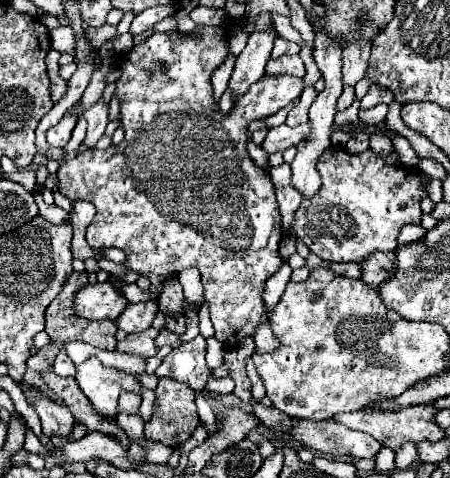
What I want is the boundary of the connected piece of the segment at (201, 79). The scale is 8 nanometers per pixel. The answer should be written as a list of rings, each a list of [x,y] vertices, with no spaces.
[[[198,25],[194,31],[190,33],[180,33],[180,31],[166,31],[166,33],[154,33],[152,37],[148,37],[146,41],[134,45],[128,53],[118,55],[118,69],[120,69],[120,79],[116,81],[116,91],[114,95],[120,99],[120,123],[126,131],[124,141],[114,147],[110,145],[106,151],[82,151],[78,153],[78,157],[74,157],[72,161],[66,161],[60,169],[58,169],[58,181],[60,181],[60,191],[62,195],[66,195],[70,201],[74,199],[86,199],[92,201],[96,205],[96,217],[90,223],[88,231],[86,231],[86,241],[90,247],[98,247],[98,245],[114,245],[118,249],[122,249],[126,253],[126,261],[122,263],[122,267],[126,271],[136,271],[138,275],[146,277],[150,281],[148,291],[154,293],[156,297],[162,297],[162,289],[164,289],[164,281],[170,275],[178,275],[182,269],[188,267],[198,267],[200,275],[202,275],[202,285],[204,285],[204,303],[210,311],[210,319],[214,325],[214,337],[224,343],[228,349],[236,349],[244,343],[246,337],[254,337],[256,329],[260,323],[268,321],[266,315],[266,307],[264,307],[264,285],[266,281],[286,263],[278,251],[280,247],[280,239],[282,239],[282,221],[280,221],[280,211],[278,211],[278,203],[276,203],[276,195],[274,195],[274,185],[270,181],[270,177],[250,159],[248,151],[246,151],[246,127],[250,121],[254,119],[262,119],[266,115],[276,113],[278,109],[286,107],[290,101],[294,101],[296,97],[300,97],[300,93],[304,91],[304,83],[298,77],[292,75],[276,75],[276,77],[262,77],[260,81],[256,81],[248,93],[244,97],[240,97],[240,101],[234,103],[230,115],[222,115],[218,105],[212,99],[212,83],[210,77],[212,73],[226,61],[228,51],[230,49],[230,29],[226,25],[220,27],[208,27],[208,25]]]

